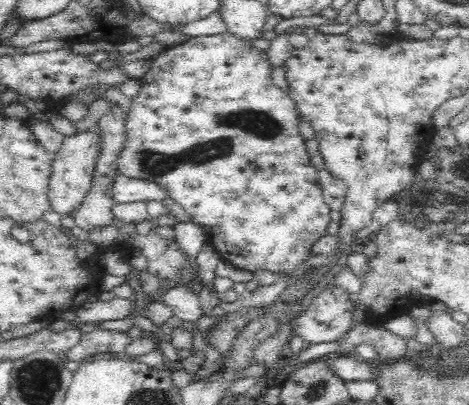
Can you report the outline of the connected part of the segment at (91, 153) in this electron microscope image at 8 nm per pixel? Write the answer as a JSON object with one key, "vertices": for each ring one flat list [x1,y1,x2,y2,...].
{"vertices":[[82,132,78,136,65,138,51,165,46,197,50,211,61,217,72,215,84,201,91,188,95,160,99,156,99,139,94,133]]}

